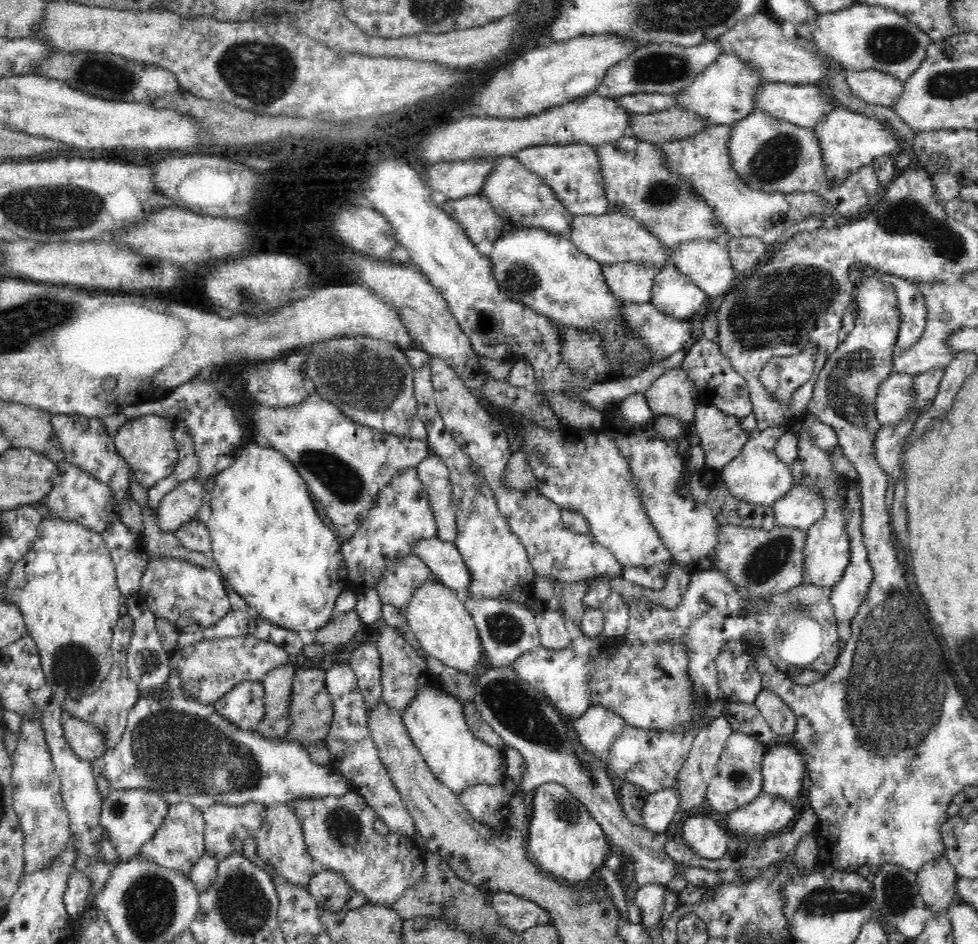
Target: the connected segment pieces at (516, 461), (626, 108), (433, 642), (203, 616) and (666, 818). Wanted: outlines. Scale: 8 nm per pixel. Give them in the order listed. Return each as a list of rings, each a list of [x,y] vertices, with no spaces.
[[[514,452],[506,461],[499,476],[506,491],[530,493],[537,490],[537,480],[522,453]]]
[[[633,92],[613,98],[616,105],[626,113],[649,113],[672,107],[673,97],[670,94],[651,92]]]
[[[426,580],[412,591],[408,604],[402,609],[412,634],[428,655],[462,671],[462,676],[463,672],[471,671],[482,652],[482,643],[462,594],[437,580]]]
[[[178,559],[152,560],[144,575],[140,600],[155,615],[164,616],[181,631],[196,632],[217,623],[231,611],[228,593],[214,571]]]
[[[674,788],[650,793],[640,812],[640,825],[655,833],[666,833],[678,814]]]

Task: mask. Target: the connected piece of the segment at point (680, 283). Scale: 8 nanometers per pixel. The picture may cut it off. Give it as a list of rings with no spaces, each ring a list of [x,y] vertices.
[[[668,262],[654,279],[649,304],[660,315],[668,319],[678,323],[691,323],[692,316],[699,312],[706,300],[708,300],[708,297],[705,292],[695,284],[692,284],[689,276],[682,275],[672,263]]]

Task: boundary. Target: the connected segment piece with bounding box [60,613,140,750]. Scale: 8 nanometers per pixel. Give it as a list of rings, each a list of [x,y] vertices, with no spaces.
[[[126,613],[120,617],[120,620],[115,624],[113,630],[111,638],[113,661],[111,662],[111,669],[106,675],[106,678],[95,689],[92,689],[90,694],[79,697],[68,695],[60,702],[60,707],[63,712],[68,713],[70,716],[75,716],[78,719],[91,720],[98,725],[98,728],[103,729],[104,734],[108,737],[108,747],[110,747],[110,750],[112,750],[113,746],[124,734],[130,711],[136,706],[138,700],[140,700],[140,693],[138,692],[136,683],[133,682],[130,676],[127,665],[128,648],[133,634],[134,619],[132,615]]]

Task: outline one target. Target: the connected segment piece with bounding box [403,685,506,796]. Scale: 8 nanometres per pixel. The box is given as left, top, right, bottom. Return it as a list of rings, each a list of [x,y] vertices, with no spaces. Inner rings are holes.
[[[428,686],[403,713],[404,723],[428,766],[456,795],[472,785],[498,784],[506,779],[501,749],[484,743],[468,729],[462,704],[450,693]]]

